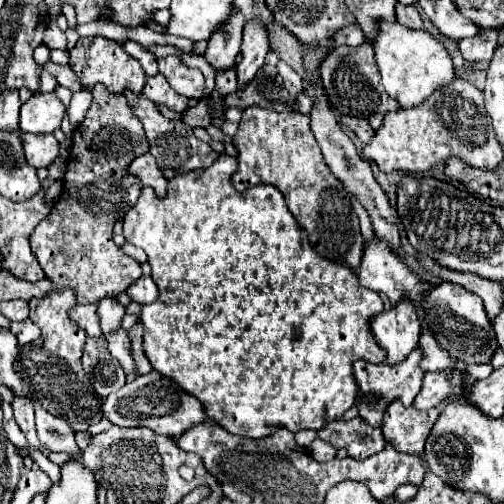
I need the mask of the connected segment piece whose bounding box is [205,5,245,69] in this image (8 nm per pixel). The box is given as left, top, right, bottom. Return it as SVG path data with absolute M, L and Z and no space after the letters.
M233 5L229 21L213 31L209 47L205 51L205 57L213 65L213 69L229 69L235 65L235 55L239 53L243 25L245 25L243 13L239 13L239 7Z

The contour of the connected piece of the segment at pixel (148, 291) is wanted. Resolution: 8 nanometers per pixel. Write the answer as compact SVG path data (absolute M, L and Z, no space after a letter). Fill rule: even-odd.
M147 275L147 277L141 277L135 285L131 285L131 289L127 289L127 295L139 305L149 305L159 297L159 291L153 279Z

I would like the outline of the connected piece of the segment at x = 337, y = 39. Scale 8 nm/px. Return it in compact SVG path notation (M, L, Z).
M357 23L349 25L349 27L343 27L339 29L333 37L331 37L331 47L339 47L339 45L351 45L351 47L357 47L363 43L363 31Z

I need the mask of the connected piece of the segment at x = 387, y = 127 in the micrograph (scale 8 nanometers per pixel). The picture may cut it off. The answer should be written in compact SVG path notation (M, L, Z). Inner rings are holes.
M455 77L421 105L385 113L383 125L363 147L363 155L373 159L385 173L393 169L427 171L451 155L461 157L471 167L493 169L503 159L503 147L495 137L491 117L487 117L483 91L479 91L467 79Z

